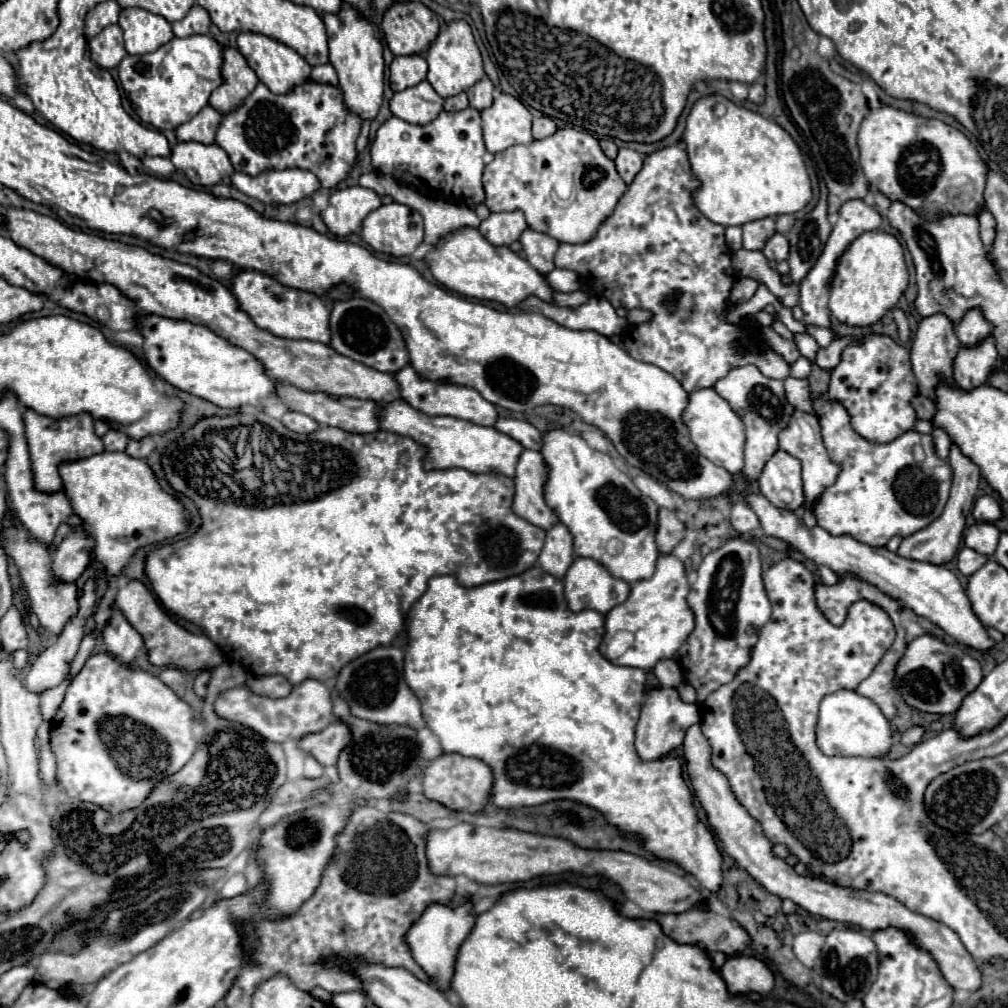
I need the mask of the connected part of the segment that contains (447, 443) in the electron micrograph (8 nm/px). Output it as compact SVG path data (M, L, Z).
M405 400L389 402L385 406L385 414L381 414L381 430L395 432L407 438L413 438L415 442L421 442L425 446L425 470L435 470L435 468L465 468L469 472L483 472L483 474L503 474L503 476L513 476L517 458L523 450L519 442L513 438L497 432L495 428L487 426L477 426L473 422L465 422L459 418L451 416L427 416Z

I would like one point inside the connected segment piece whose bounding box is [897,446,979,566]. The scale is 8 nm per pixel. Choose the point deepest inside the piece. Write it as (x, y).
(938, 543)

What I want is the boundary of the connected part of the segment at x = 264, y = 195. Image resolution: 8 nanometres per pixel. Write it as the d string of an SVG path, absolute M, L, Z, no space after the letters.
M269 168L257 176L233 172L229 178L237 190L267 204L291 204L305 196L311 196L321 186L315 174L301 168Z

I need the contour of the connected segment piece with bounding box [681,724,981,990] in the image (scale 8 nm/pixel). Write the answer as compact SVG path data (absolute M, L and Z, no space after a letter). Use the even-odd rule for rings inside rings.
M699 724L689 726L685 732L685 742L681 748L681 758L685 760L685 770L691 780L691 788L699 800L699 806L703 808L707 822L711 830L715 832L717 840L721 842L723 850L737 862L739 868L747 870L759 884L763 884L771 894L779 898L789 898L803 910L807 910L813 916L821 916L827 920L843 922L859 926L865 932L877 932L885 928L897 928L905 932L911 942L929 952L931 958L937 962L943 978L957 990L975 990L981 984L981 972L977 962L971 958L971 954L961 944L959 936L947 928L945 924L939 924L931 918L925 918L917 912L911 912L905 904L897 902L893 896L881 894L881 892L867 892L867 890L853 890L853 888L841 888L831 882L825 882L815 876L799 876L791 866L787 866L781 858L775 858L771 854L771 842L763 836L761 824L741 806L729 790L729 780L719 772L713 770L713 764L709 762L709 742L705 742L705 736L701 734Z

